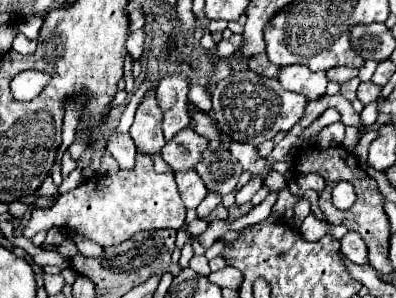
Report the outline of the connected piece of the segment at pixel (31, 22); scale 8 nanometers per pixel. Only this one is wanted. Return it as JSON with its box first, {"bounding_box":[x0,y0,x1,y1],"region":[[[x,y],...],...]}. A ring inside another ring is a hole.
{"bounding_box":[19,16,43,40],"region":[[[29,16],[29,18],[25,18],[25,20],[21,22],[19,30],[21,30],[21,34],[25,34],[29,40],[35,40],[37,34],[39,34],[41,24],[43,24],[43,18],[41,18],[41,16]]]}

